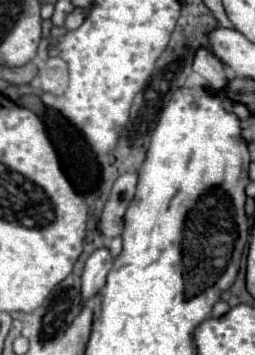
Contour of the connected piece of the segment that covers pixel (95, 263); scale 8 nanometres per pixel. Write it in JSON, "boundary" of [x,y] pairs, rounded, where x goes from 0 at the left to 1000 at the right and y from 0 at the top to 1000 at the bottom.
{"boundary":[[[388,699],[341,727],[333,761],[325,761],[325,811],[318,811],[325,845],[349,845],[404,811],[420,766],[435,761],[435,744],[443,732],[420,699]]]}

